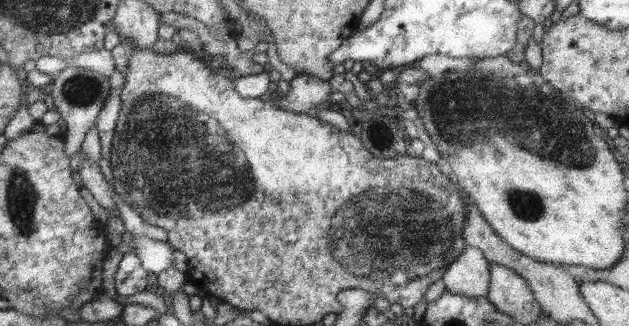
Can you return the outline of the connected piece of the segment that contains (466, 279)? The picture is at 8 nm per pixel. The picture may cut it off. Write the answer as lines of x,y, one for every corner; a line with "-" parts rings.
465,244
464,251
442,275
445,290
469,299
487,298
490,289
490,262
476,247

